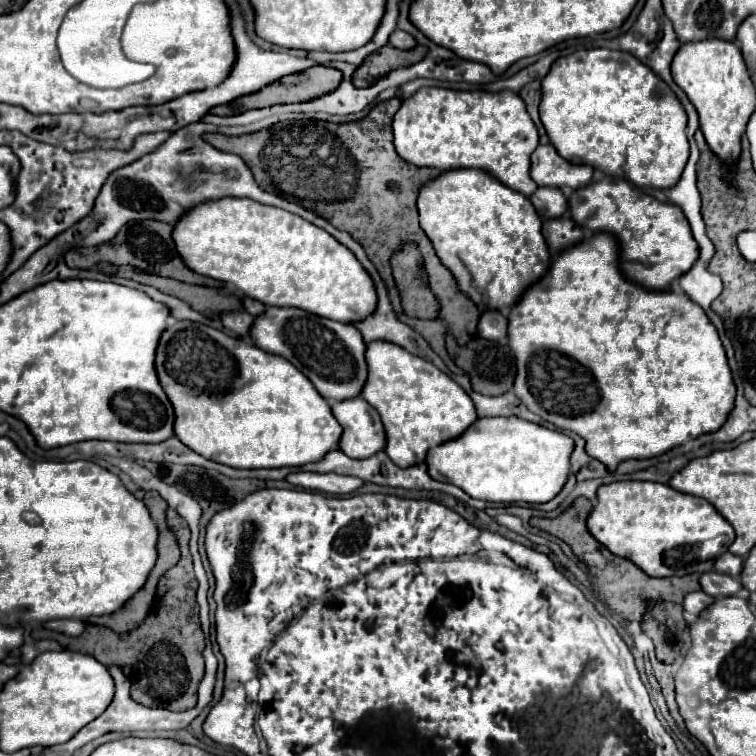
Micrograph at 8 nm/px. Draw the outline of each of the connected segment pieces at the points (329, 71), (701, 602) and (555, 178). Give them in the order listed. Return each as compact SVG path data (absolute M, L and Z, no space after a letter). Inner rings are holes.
M318 65L318 67L306 69L304 73L298 73L296 77L284 77L284 81L276 81L276 85L268 85L268 89L262 89L260 93L240 97L240 99L236 99L236 101L232 101L228 105L220 105L220 107L212 109L212 113L228 117L228 115L240 115L240 113L244 113L248 109L262 109L262 107L286 105L286 103L306 103L306 101L312 101L312 99L318 99L318 97L322 97L326 93L336 91L340 83L342 83L342 73L338 69Z
M694 591L694 593L688 593L688 597L684 599L684 609L688 613L694 613L694 615L700 615L706 607L710 607L714 603L714 597L706 595L704 591Z
M538 145L538 149L532 153L530 177L540 187L570 187L576 191L590 185L592 171L594 169L590 165L572 165L564 161L564 157L560 157L552 145Z

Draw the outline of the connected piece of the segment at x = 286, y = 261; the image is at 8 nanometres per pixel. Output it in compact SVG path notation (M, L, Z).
M230 197L224 201L208 201L208 205L192 209L192 213L188 213L188 217L184 217L184 221L174 227L172 237L178 253L182 253L184 263L192 271L224 283L232 283L244 297L256 299L266 307L296 307L340 323L364 321L374 315L378 307L374 281L370 273L360 265L356 255L324 229L284 209Z

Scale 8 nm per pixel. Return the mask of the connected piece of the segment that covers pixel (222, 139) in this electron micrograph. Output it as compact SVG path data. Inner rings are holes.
M394 97L374 105L372 111L356 123L336 125L328 121L292 121L278 123L252 135L226 137L220 133L206 133L204 139L218 151L240 155L264 191L302 205L304 209L330 221L336 229L348 231L364 247L366 255L386 281L389 298L400 320L428 341L451 373L462 375L460 368L452 368L452 360L445 348L445 334L451 332L458 345L466 345L478 335L480 311L472 305L472 301L462 297L456 287L456 279L438 261L432 243L418 225L418 191L424 187L424 183L436 179L440 173L434 173L436 169L412 169L410 165L404 165L400 157L396 157L390 123L398 107L400 99ZM392 181L398 183L398 189L388 187ZM408 241L418 243L426 263L424 271L428 275L428 285L442 303L440 317L438 315L436 319L409 318L402 309L398 290L392 289L396 285L390 269L390 255Z

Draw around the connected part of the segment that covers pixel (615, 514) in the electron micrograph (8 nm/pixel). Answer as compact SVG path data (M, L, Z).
M618 481L602 485L598 489L598 503L588 515L588 529L604 547L608 547L614 555L630 559L648 577L682 577L688 575L688 571L692 573L692 565L696 565L696 573L708 573L714 569L716 559L726 553L734 541L732 525L706 499L686 495L670 485L652 481Z

